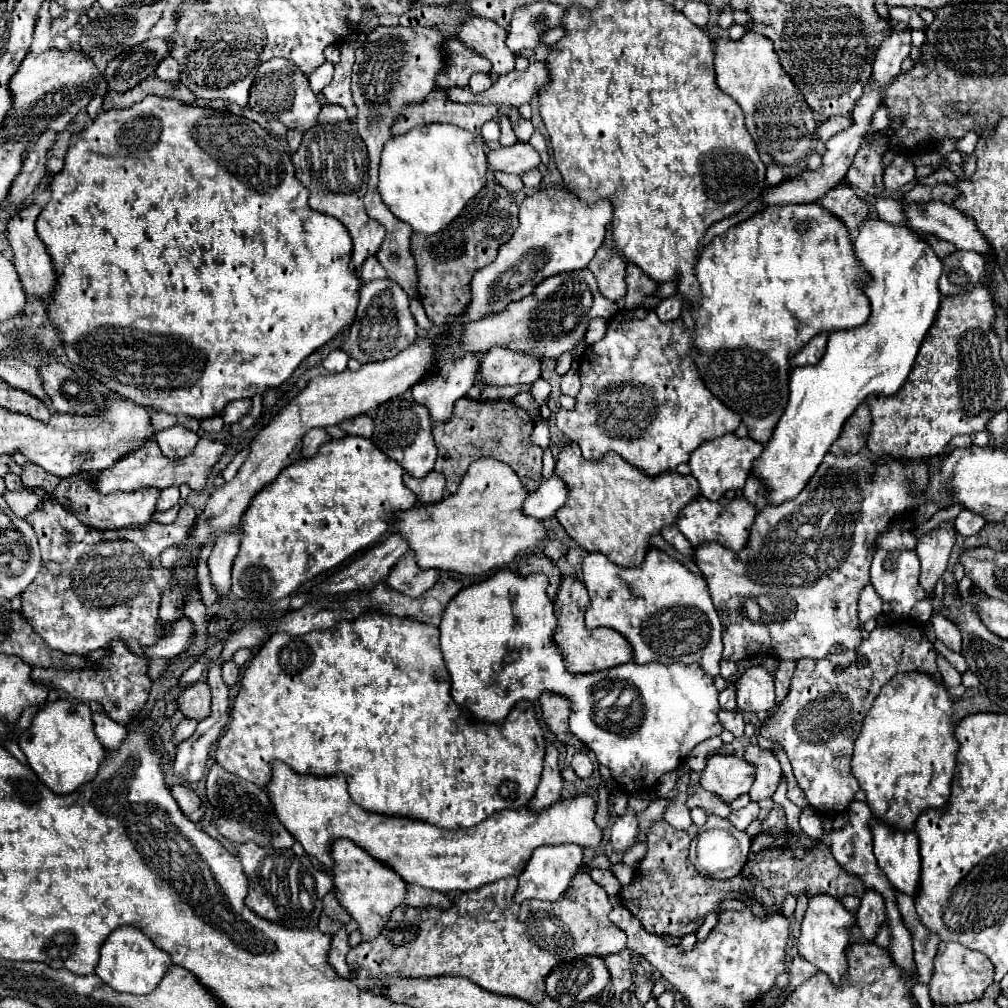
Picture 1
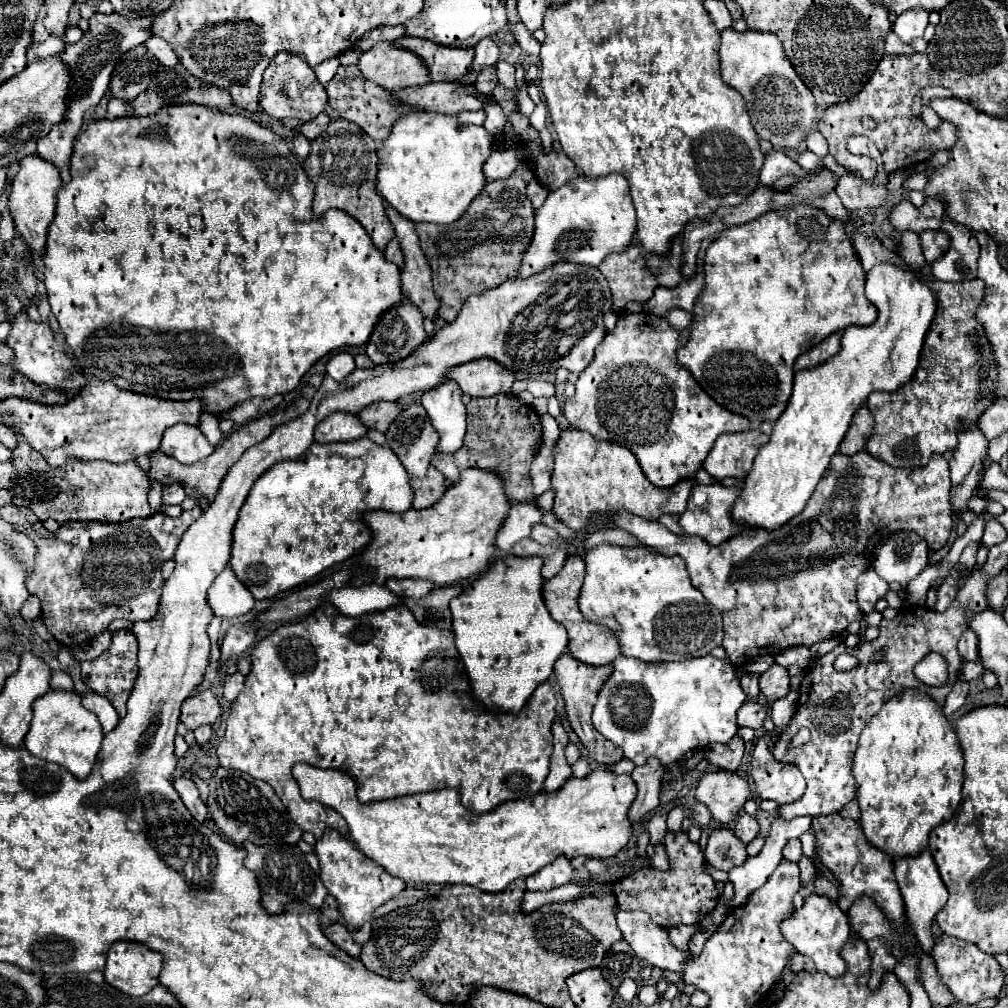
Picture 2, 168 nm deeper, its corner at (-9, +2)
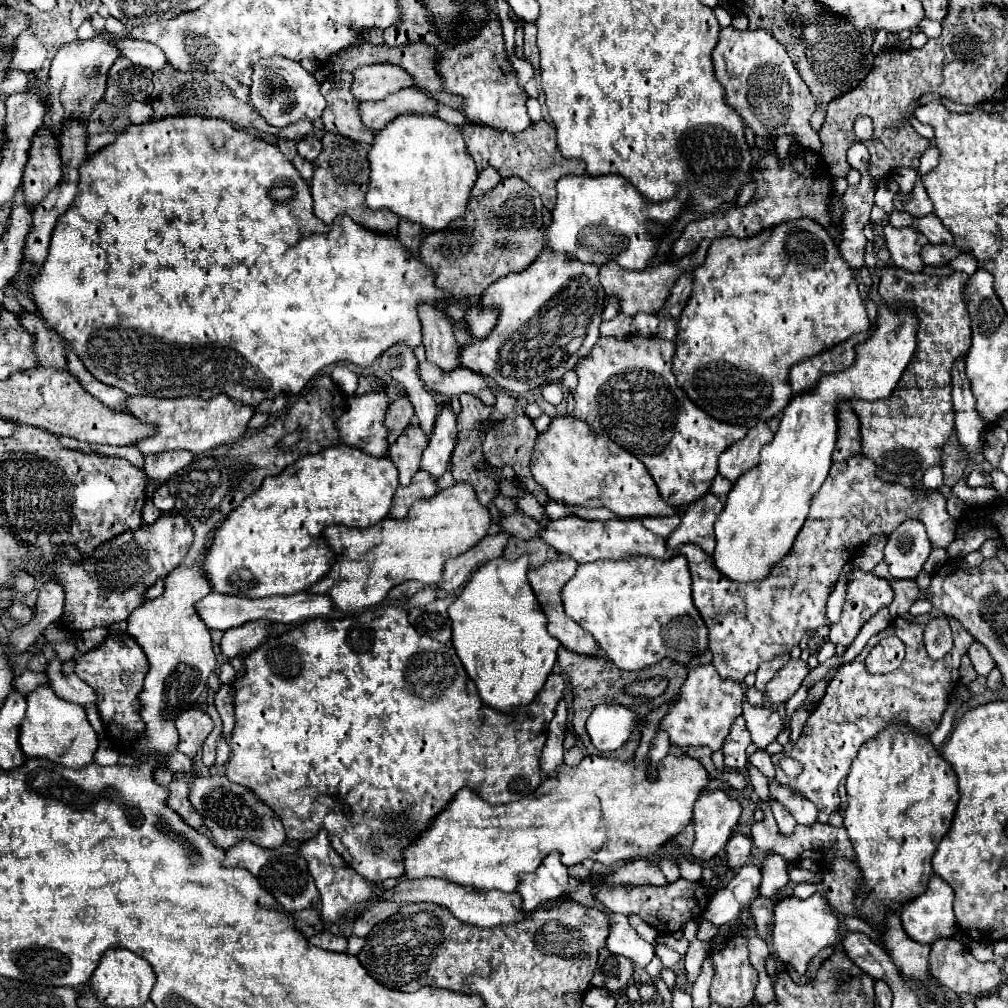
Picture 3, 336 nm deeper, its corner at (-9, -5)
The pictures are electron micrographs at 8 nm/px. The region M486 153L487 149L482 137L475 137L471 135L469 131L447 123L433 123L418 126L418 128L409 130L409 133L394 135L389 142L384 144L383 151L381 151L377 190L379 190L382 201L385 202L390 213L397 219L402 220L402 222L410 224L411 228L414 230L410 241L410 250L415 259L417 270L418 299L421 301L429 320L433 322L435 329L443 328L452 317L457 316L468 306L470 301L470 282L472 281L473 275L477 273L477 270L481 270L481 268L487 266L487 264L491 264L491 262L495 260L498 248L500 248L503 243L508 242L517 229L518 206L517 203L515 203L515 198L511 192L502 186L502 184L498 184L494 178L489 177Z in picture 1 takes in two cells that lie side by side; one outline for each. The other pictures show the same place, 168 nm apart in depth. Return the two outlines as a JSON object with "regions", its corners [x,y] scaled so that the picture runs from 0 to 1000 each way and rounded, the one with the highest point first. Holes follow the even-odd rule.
{"regions":[[[[425,123],[406,129],[406,132],[391,134],[381,143],[375,167],[374,188],[387,211],[399,220],[407,222],[411,231],[434,232],[449,221],[458,211],[466,198],[484,181],[483,148],[478,136],[471,136],[463,129],[449,123]]],[[[485,176],[475,192],[442,228],[428,233],[409,232],[407,248],[414,268],[415,297],[432,326],[439,325],[464,304],[469,273],[491,258],[494,246],[507,237],[513,223],[514,204],[510,194]]]]}

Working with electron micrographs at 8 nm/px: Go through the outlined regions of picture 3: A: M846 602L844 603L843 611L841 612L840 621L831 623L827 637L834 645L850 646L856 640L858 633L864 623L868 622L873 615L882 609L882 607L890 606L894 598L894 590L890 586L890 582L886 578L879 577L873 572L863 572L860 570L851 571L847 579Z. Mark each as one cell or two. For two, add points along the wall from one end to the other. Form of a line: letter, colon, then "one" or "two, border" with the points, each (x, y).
A: one

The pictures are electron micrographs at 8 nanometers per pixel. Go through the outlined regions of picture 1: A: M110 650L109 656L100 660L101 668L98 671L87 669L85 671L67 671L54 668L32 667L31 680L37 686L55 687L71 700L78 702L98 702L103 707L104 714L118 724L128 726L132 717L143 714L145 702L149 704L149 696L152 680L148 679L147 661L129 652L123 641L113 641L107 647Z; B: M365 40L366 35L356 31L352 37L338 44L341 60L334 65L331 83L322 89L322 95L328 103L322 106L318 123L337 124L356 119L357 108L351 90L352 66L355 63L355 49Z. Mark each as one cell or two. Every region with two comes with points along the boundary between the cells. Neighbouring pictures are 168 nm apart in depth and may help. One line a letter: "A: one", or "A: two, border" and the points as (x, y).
A: one
B: two, border (328, 103), (340, 105), (346, 111), (349, 119)

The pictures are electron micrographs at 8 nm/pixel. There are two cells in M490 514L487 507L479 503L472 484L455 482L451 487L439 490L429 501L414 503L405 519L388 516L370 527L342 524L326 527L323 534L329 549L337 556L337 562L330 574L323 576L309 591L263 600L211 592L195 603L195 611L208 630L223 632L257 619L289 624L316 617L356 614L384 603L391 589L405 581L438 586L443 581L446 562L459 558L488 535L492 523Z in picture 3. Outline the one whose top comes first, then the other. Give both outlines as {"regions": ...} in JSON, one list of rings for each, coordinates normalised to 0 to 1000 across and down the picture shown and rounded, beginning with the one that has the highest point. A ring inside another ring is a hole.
{"regions":[[[[451,478],[443,485],[435,487],[431,494],[424,498],[413,498],[402,515],[390,515],[385,512],[371,522],[343,522],[332,520],[323,523],[320,530],[326,545],[334,552],[327,569],[313,578],[310,589],[327,590],[337,610],[353,609],[362,604],[381,598],[389,583],[405,575],[412,575],[421,581],[435,581],[439,576],[442,558],[462,549],[486,527],[488,513],[482,502],[475,499],[473,487],[463,478]]],[[[308,585],[289,591],[270,591],[261,595],[250,595],[250,593],[242,591],[209,587],[193,598],[193,606],[196,607],[206,625],[217,624],[221,627],[255,614],[267,614],[267,616],[273,616],[273,618],[287,619],[313,612],[332,613],[336,610],[327,590],[310,589]]]]}

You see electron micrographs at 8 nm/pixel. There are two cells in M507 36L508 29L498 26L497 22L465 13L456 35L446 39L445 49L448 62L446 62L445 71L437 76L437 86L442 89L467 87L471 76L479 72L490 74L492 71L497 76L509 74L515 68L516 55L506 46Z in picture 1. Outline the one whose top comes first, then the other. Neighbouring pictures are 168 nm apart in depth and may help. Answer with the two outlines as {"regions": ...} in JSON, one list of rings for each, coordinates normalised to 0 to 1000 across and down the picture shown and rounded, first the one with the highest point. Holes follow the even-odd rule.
{"regions":[[[[466,13],[458,17],[451,35],[461,46],[484,58],[493,75],[505,73],[511,67],[512,55],[502,46],[503,36],[504,29],[494,26],[493,22]]],[[[451,36],[442,39],[441,49],[444,62],[441,70],[434,75],[433,82],[436,87],[463,86],[470,73],[486,73],[488,70],[484,58],[473,54]]]]}

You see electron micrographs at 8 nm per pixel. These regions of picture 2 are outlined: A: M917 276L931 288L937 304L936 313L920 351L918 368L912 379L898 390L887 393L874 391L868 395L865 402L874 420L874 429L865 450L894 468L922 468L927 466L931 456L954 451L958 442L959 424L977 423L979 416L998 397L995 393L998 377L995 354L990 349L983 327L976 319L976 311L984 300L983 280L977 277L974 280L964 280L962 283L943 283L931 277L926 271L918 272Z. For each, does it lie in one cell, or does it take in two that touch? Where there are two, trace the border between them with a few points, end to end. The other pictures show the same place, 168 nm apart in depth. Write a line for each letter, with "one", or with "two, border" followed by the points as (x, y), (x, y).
A: one

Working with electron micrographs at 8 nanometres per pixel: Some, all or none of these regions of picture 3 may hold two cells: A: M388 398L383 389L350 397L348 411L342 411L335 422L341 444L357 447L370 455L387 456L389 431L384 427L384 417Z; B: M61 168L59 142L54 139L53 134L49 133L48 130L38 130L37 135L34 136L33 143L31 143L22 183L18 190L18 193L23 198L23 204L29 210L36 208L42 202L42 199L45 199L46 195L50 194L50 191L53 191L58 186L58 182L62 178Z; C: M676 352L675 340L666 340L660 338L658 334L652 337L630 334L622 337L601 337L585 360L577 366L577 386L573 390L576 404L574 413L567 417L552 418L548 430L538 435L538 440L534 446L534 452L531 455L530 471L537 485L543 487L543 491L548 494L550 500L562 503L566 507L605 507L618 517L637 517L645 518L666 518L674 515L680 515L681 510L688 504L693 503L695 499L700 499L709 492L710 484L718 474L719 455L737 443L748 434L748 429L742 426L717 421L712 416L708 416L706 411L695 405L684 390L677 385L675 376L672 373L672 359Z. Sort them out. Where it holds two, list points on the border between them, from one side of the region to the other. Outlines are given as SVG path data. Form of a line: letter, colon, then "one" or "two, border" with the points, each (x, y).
A: one
B: one
C: two, border (570, 416), (580, 418), (593, 432), (631, 452), (649, 473), (661, 498), (680, 510)

